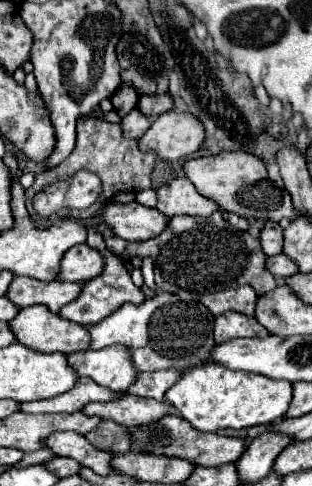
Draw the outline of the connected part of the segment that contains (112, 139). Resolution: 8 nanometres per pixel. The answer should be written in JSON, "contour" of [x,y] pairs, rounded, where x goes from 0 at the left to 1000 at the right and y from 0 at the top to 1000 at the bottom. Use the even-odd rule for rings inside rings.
{"contour":[[[276,239],[276,243],[256,243],[250,247],[250,296],[237,300],[237,309],[224,313],[224,321],[192,333],[186,342],[173,346],[154,346],[141,354],[128,354],[109,370],[109,379],[83,391],[83,428],[103,453],[135,465],[135,469],[154,469],[179,453],[224,444],[224,449],[250,449],[250,453],[276,453],[276,449],[295,449],[314,432],[321,420],[340,420],[359,412],[365,399],[378,395],[449,395],[449,391],[468,391],[481,387],[481,358],[487,358],[487,346],[494,346],[494,333],[500,333],[500,317],[494,313],[455,313],[442,305],[442,288],[423,288],[423,284],[404,284],[391,276],[391,263],[385,255],[359,255],[359,251],[340,251],[327,243],[308,243],[308,239]],[[256,350],[282,350],[295,358],[308,358],[321,370],[327,370],[327,399],[314,407],[314,416],[301,416],[295,424],[269,428],[269,432],[231,432],[231,428],[199,428],[186,436],[173,436],[157,449],[131,453],[115,442],[115,432],[103,424],[103,412],[115,399],[128,399],[147,383],[173,379],[173,374],[192,374],[199,366],[224,370],[244,354]]]}

